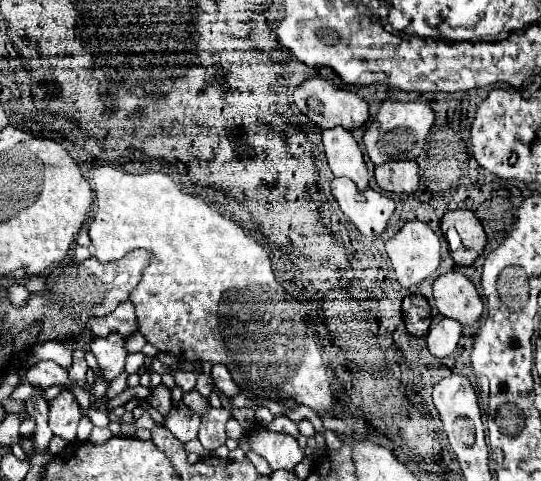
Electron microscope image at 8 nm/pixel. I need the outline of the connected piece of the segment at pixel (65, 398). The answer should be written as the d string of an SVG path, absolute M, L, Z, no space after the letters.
M62 389L62 393L56 399L52 399L48 405L50 405L48 425L54 431L54 435L58 435L66 441L76 441L80 405L74 399L74 395L70 395L70 391Z

